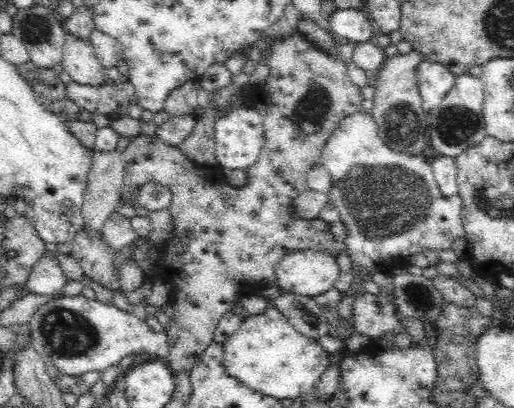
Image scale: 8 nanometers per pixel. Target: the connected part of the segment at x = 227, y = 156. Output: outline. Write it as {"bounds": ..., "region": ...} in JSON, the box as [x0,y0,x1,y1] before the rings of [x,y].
{"bounds":[214,104,266,170],"region":[[[241,104],[238,108],[225,111],[214,124],[214,139],[216,142],[216,161],[224,169],[247,170],[253,166],[261,154],[266,134],[263,117],[257,110]]]}

